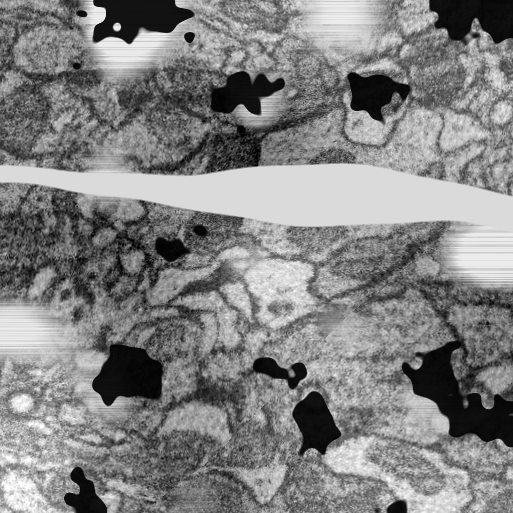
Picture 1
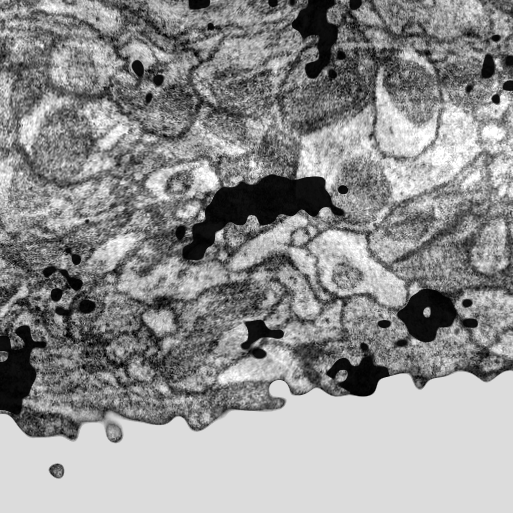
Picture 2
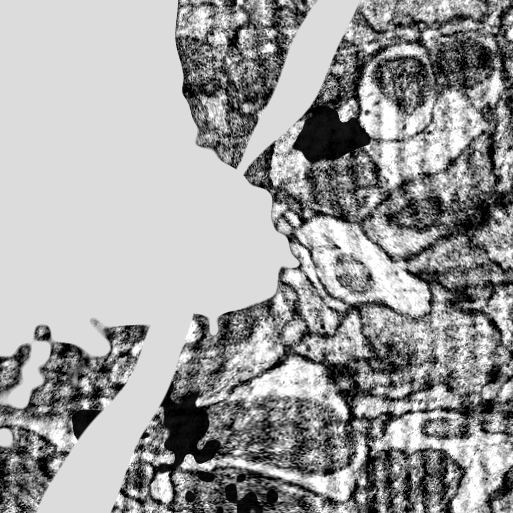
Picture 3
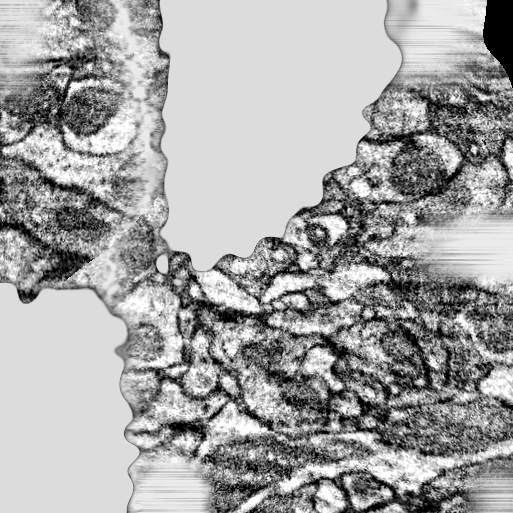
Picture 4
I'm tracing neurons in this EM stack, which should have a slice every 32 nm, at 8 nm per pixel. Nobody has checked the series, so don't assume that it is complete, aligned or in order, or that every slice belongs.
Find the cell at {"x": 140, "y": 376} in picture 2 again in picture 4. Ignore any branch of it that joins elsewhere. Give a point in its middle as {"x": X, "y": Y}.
{"x": 348, "y": 404}

